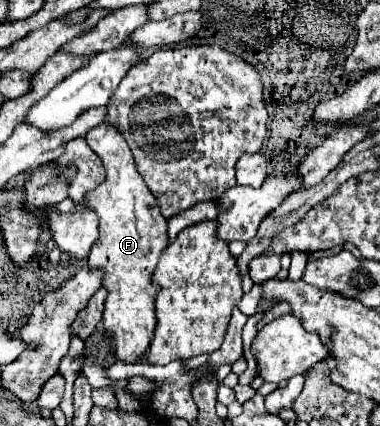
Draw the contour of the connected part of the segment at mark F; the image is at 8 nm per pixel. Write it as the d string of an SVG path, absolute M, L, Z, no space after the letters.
M100 124L86 134L86 142L106 168L106 182L88 194L88 206L100 216L100 238L90 248L88 266L104 274L102 286L108 290L108 296L102 322L114 342L116 358L140 362L156 328L154 302L158 288L152 286L152 274L162 250L168 246L168 224L160 214L158 200L140 178L132 152L120 138L120 132L108 124Z

